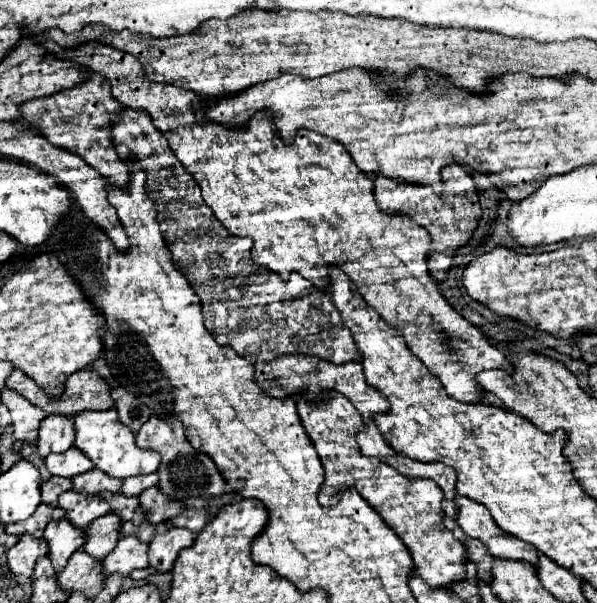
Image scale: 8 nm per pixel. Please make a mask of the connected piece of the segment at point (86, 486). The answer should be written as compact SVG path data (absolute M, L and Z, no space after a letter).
M94 468L92 472L84 472L84 474L78 474L72 478L74 482L74 492L94 492L94 494L100 494L104 490L110 490L110 492L120 492L122 488L122 480L114 480L110 476L106 476L104 472L98 472L98 468Z

